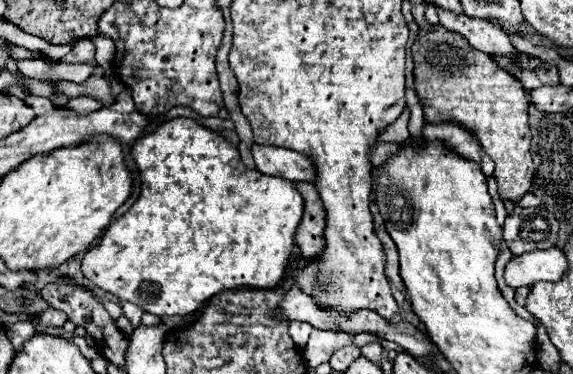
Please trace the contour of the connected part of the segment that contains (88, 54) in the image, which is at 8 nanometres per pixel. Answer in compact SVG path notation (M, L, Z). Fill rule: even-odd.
M76 40L72 52L63 57L60 62L66 64L84 64L94 60L94 44L90 40Z

